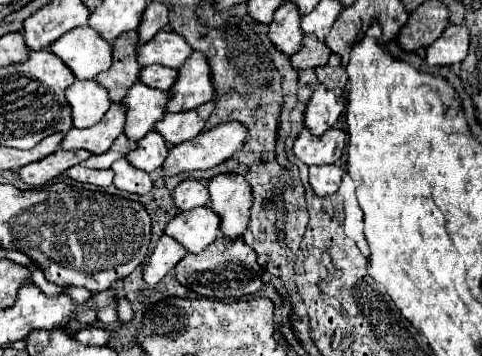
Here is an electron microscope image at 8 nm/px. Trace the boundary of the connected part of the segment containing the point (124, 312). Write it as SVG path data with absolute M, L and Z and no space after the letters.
M121 294L117 296L117 304L115 304L115 308L117 308L117 316L119 316L121 322L127 322L127 320L133 318L133 312L131 312L131 308L127 306L125 296L121 296Z

